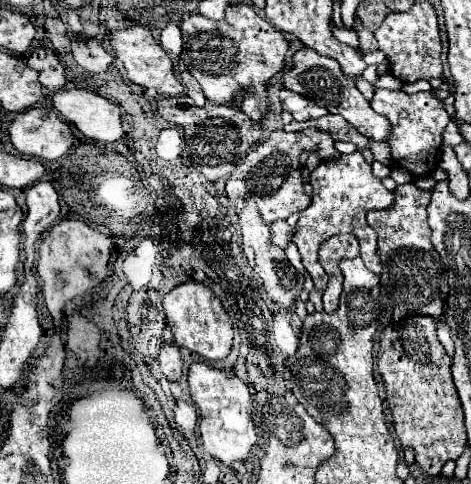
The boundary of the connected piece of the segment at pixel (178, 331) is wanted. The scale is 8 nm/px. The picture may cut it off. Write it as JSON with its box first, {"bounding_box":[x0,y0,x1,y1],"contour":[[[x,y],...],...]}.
{"bounding_box":[164,281,234,361],"contour":[[[194,281],[174,287],[164,297],[164,313],[166,325],[172,329],[174,341],[180,347],[194,351],[208,361],[222,361],[230,355],[234,336],[233,326],[228,313],[224,311],[222,303],[218,301],[210,287]]]}

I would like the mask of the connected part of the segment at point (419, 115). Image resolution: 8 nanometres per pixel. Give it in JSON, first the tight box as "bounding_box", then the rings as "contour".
{"bounding_box":[372,89,450,177],"contour":[[[376,89],[372,101],[372,109],[384,115],[390,121],[388,145],[392,149],[392,157],[398,165],[410,171],[414,177],[428,177],[440,163],[440,145],[442,145],[442,131],[448,125],[450,117],[444,111],[444,105],[434,99],[430,91],[406,95],[402,91],[390,89]]]}

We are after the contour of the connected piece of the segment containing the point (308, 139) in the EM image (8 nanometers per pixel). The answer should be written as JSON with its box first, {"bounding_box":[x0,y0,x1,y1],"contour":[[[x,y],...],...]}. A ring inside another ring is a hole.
{"bounding_box":[226,127,340,223],"contour":[[[318,127],[304,129],[300,133],[286,133],[286,131],[272,131],[264,141],[254,145],[244,159],[238,163],[234,173],[226,183],[226,197],[232,203],[244,201],[244,197],[252,197],[258,205],[258,211],[266,223],[286,219],[292,213],[300,213],[310,205],[310,197],[304,193],[302,187],[302,153],[316,153],[322,161],[336,161],[340,157],[338,149],[334,147],[334,139],[328,131],[320,131]]]}

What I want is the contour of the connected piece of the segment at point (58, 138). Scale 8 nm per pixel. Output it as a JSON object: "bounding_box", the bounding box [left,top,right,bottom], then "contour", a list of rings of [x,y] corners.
{"bounding_box":[8,107,72,159],"contour":[[[32,107],[18,113],[8,127],[12,145],[26,157],[58,159],[72,147],[72,127],[50,107]]]}

